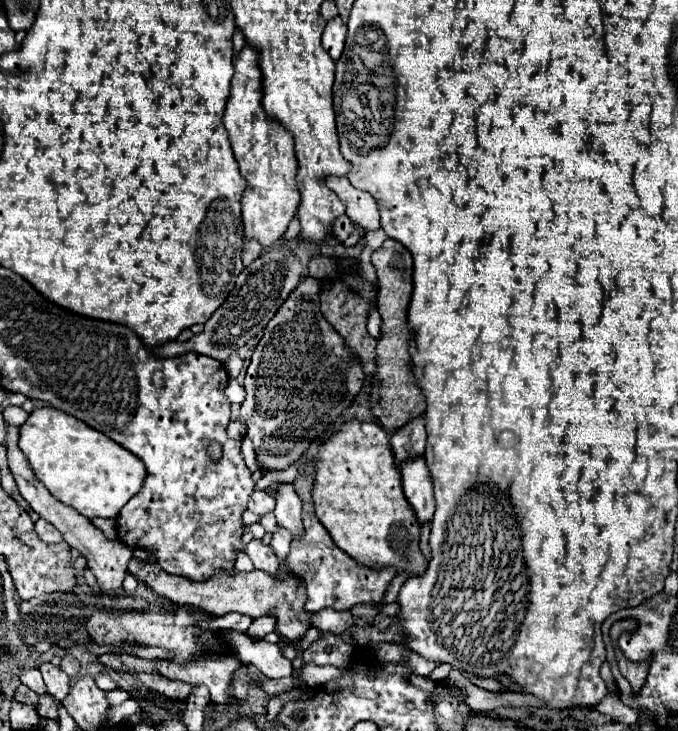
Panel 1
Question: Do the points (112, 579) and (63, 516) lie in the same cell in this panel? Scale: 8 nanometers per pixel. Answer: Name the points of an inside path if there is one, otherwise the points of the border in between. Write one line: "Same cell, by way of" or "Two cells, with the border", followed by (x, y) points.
Same cell, by way of (109, 579)

